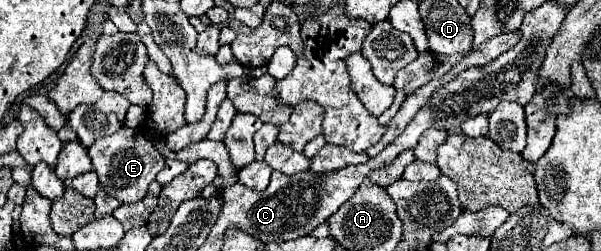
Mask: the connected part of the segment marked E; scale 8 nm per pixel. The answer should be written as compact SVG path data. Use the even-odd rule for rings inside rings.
M125 125L117 133L93 143L89 147L89 157L91 157L93 169L99 175L99 185L103 187L103 191L119 199L121 203L141 201L147 193L149 183L165 165L163 155L153 147L153 143L149 143L147 131L143 127L127 129Z

